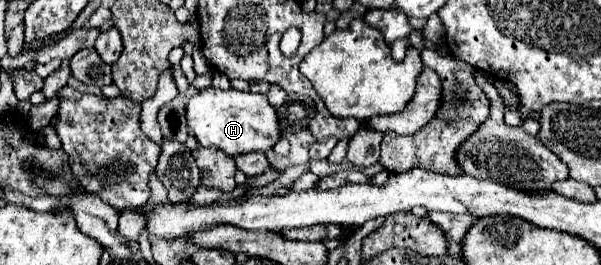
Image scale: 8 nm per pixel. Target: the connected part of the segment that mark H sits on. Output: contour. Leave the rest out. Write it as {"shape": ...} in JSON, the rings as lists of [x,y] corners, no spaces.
{"shape":[[[210,86],[194,94],[186,104],[186,122],[200,146],[216,146],[228,156],[266,152],[278,138],[282,138],[276,110],[270,106],[266,96],[240,92],[234,88],[216,90]]]}

